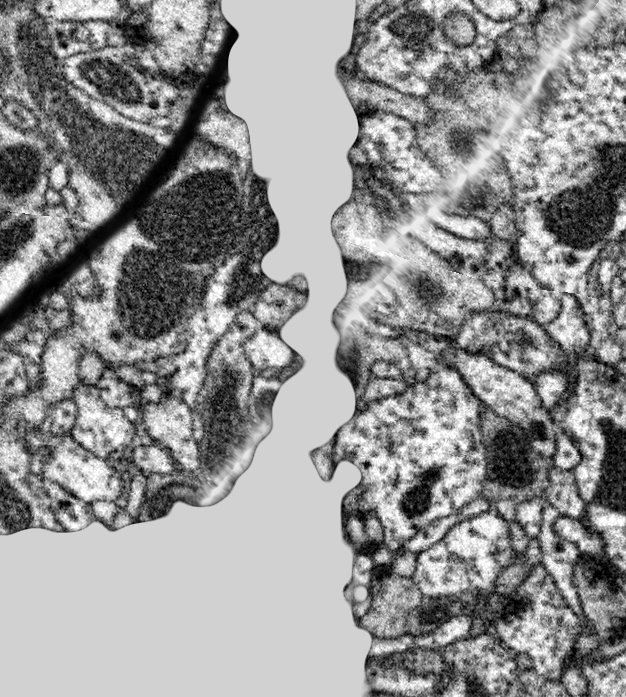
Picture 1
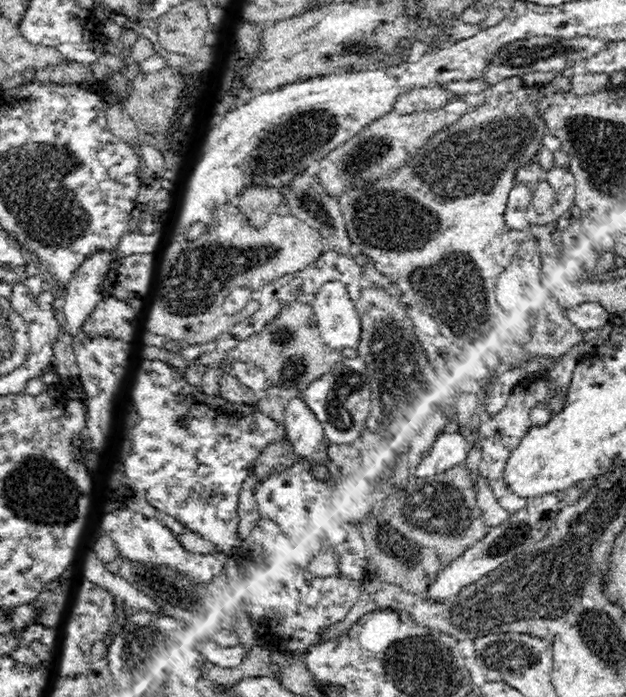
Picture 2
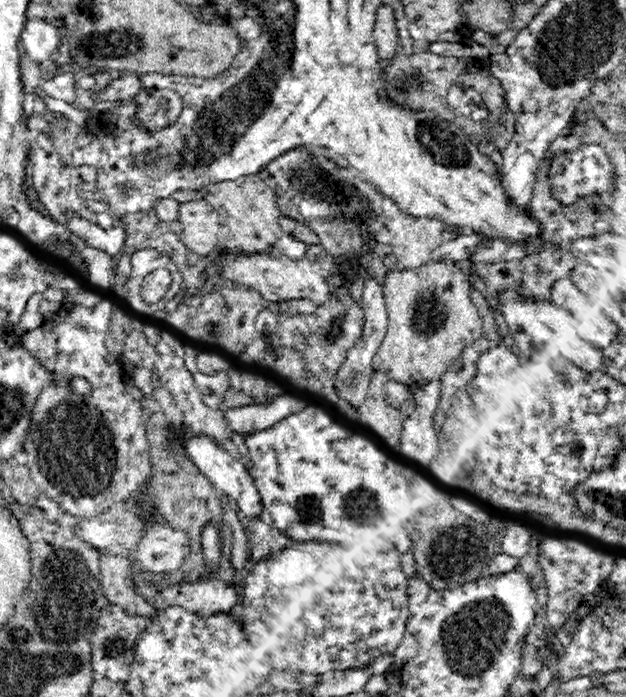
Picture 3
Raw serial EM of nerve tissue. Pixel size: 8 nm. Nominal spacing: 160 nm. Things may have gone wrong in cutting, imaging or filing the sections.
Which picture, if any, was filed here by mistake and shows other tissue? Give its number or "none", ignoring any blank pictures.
none

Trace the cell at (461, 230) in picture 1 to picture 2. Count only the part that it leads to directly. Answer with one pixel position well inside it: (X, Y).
(133, 242)

